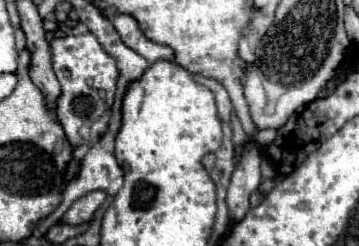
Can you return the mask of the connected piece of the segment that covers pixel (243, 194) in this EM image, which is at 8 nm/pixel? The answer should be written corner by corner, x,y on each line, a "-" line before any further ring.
248,145
232,173
232,181
228,187
228,211
230,211
230,219
234,223
242,221
244,215
248,213
248,199
250,195
260,187
260,147
258,145

